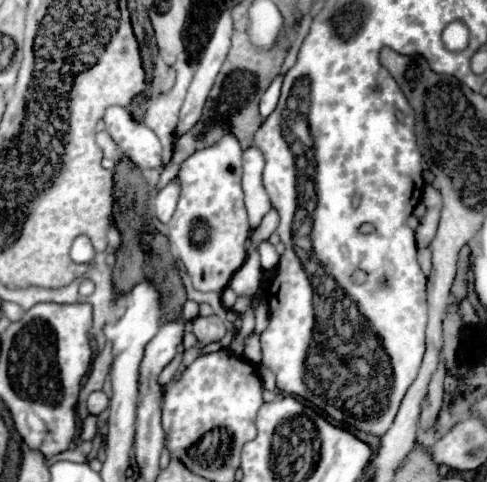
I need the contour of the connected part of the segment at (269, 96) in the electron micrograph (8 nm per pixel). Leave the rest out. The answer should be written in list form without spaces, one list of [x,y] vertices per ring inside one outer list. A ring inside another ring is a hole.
[[[278,74],[278,76],[274,78],[274,82],[268,86],[268,90],[264,92],[262,102],[260,102],[260,114],[262,114],[262,118],[268,118],[268,116],[270,116],[270,112],[276,108],[278,98],[280,98],[282,82],[284,82],[284,74]]]

